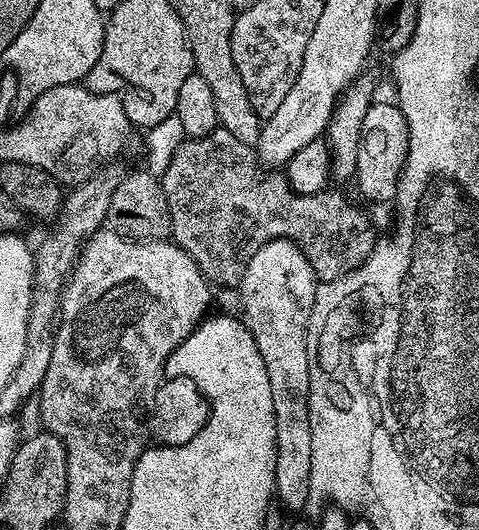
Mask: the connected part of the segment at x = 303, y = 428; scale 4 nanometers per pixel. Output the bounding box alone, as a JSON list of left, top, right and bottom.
[239,240,318,513]

